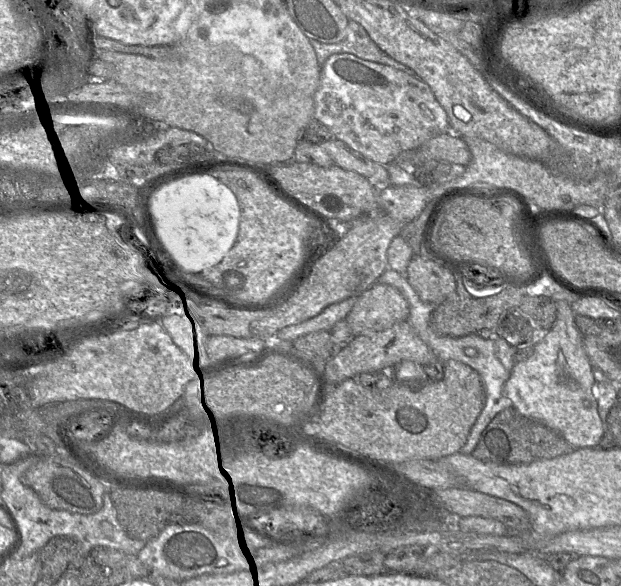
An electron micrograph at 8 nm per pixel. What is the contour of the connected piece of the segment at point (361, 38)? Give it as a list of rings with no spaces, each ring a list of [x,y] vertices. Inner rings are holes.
[[[349,20],[347,35],[343,41],[334,44],[324,44],[316,40],[310,40],[310,42],[320,66],[332,55],[352,54],[364,60],[404,71],[411,76],[417,76],[413,70],[397,62],[380,50],[372,41],[364,27],[353,20]]]

